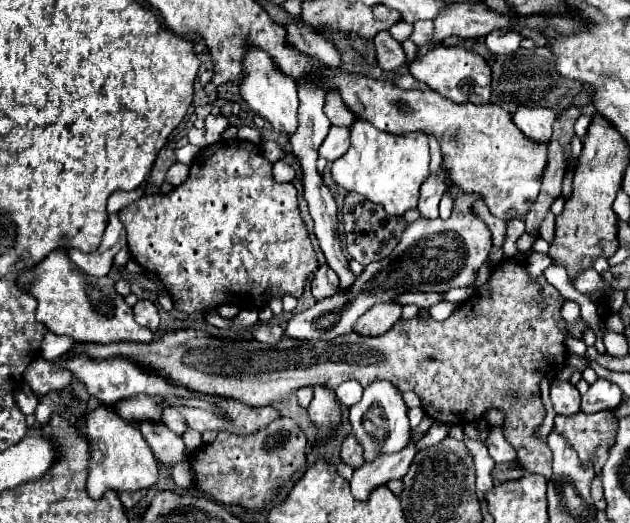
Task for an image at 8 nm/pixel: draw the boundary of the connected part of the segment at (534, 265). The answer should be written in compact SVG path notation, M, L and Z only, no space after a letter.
M533 252L528 255L528 273L532 273L532 277L538 277L550 265L555 265L554 260L542 253Z

